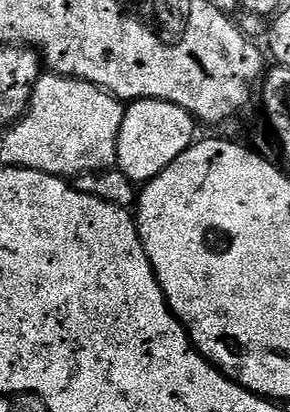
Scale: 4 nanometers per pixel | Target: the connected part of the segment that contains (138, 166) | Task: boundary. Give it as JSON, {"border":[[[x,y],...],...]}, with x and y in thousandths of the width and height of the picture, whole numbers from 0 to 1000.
{"border":[[[500,238],[448,250],[417,282],[400,340],[400,410],[466,447],[514,442],[666,352],[679,335],[672,311],[679,296],[666,279],[583,245]]]}

